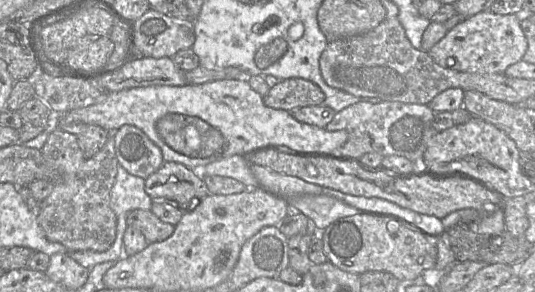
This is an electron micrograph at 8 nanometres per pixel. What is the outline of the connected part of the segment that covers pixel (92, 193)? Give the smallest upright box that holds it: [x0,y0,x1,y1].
[38,117,119,252]

